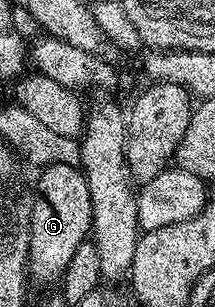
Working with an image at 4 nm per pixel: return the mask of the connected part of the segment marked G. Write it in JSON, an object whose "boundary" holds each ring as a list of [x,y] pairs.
{"boundary":[[[51,164],[37,176],[37,196],[32,196],[29,208],[29,275],[41,283],[56,284],[67,265],[71,265],[75,249],[90,238],[93,229],[91,189],[84,170],[71,164]]]}

